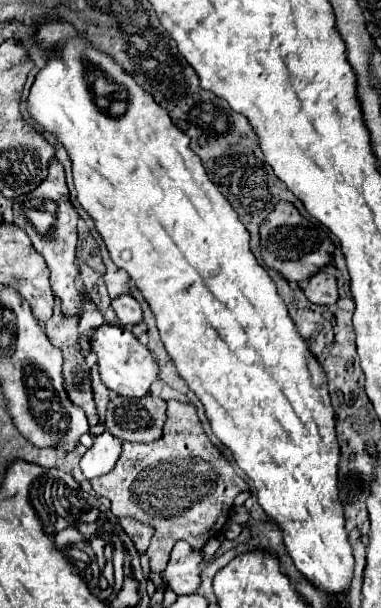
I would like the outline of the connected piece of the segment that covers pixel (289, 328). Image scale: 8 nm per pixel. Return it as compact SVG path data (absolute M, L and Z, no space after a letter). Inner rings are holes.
M57 16L39 18L33 40L37 42L37 46L41 50L45 50L49 54L47 54L45 66L35 76L35 82L33 82L29 98L27 98L29 116L37 124L41 124L47 132L51 132L65 146L65 150L71 158L71 164L73 164L73 184L77 190L79 204L93 218L95 228L101 234L101 238L111 254L111 260L131 276L131 280L135 282L135 286L141 290L143 298L147 300L147 304L157 320L157 330L161 334L165 350L171 356L179 376L187 382L189 390L201 400L201 404L205 408L205 416L209 418L211 430L217 436L217 440L233 452L237 466L253 482L259 506L281 528L283 544L285 544L289 556L293 558L297 570L303 572L321 590L345 592L349 588L349 580L351 580L351 572L353 572L353 552L351 552L351 546L347 540L345 518L343 518L343 508L341 508L339 490L337 490L339 446L335 440L335 416L333 416L333 408L331 408L329 394L327 394L327 380L325 380L323 368L317 364L317 360L309 352L305 340L299 336L293 320L289 318L287 306L281 300L281 296L277 294L271 276L265 272L265 268L253 256L253 252L249 248L247 228L241 224L233 206L225 200L225 196L221 196L217 186L209 180L199 156L191 152L189 136L173 124L173 120L169 118L165 108L161 108L153 100L153 96L149 96L149 92L145 92L133 80L133 76L129 72L125 72L125 68L121 68L121 64L117 64L115 60L109 60L109 56L105 56L87 38L83 38L71 22L57 18Z

